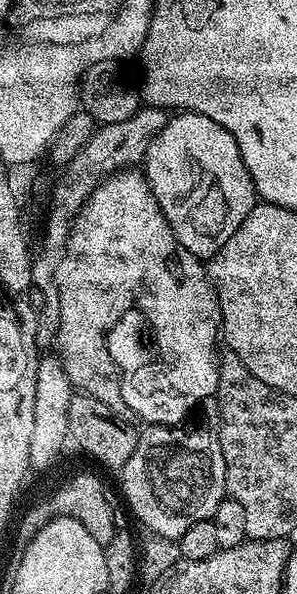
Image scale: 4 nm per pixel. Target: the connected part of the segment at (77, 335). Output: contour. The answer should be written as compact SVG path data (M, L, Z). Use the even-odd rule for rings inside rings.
M144 171L116 172L86 198L81 211L73 219L65 253L57 263L57 289L59 306L55 316L61 365L65 367L67 378L78 393L99 398L99 402L108 408L118 407L119 391L113 386L113 376L119 371L116 364L109 364L110 356L105 356L105 344L101 344L101 336L105 336L109 320L117 320L117 312L136 308L142 315L149 312L149 316L153 316L148 327L155 341L156 354L163 361L165 374L174 390L181 396L188 396L193 402L217 395L221 326L217 291L209 280L206 265L198 256L191 254L191 250L187 250L179 238L175 238Z

